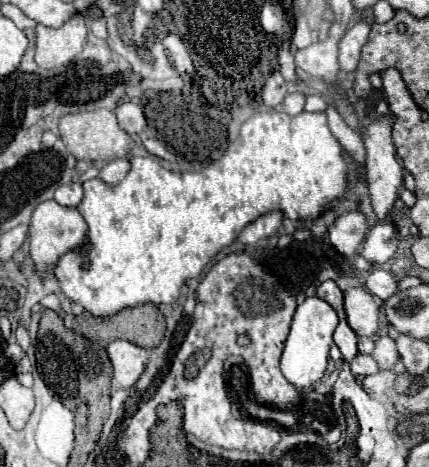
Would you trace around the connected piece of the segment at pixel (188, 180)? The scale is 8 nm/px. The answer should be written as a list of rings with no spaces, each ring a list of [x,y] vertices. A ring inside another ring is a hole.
[[[264,112],[264,114],[256,114],[252,116],[250,120],[246,120],[246,124],[242,126],[240,130],[240,136],[238,140],[228,146],[226,154],[208,164],[204,170],[200,172],[170,172],[166,168],[160,166],[160,162],[152,156],[136,156],[132,158],[132,170],[128,172],[128,176],[114,184],[114,186],[108,186],[106,182],[102,182],[100,178],[92,178],[92,180],[86,180],[84,182],[84,198],[78,206],[78,212],[84,216],[86,224],[88,224],[88,232],[86,232],[86,242],[80,246],[80,248],[74,248],[66,254],[62,254],[58,258],[58,262],[54,264],[54,276],[60,284],[60,292],[70,300],[70,302],[78,302],[82,304],[82,308],[86,312],[90,312],[92,316],[96,318],[108,318],[108,316],[114,316],[118,312],[122,312],[124,308],[132,308],[132,306],[138,306],[138,304],[146,304],[146,302],[152,302],[152,304],[172,304],[178,296],[180,296],[180,286],[188,280],[184,278],[184,274],[190,274],[190,278],[198,278],[202,274],[202,268],[226,246],[230,246],[236,236],[240,234],[240,230],[250,224],[252,220],[256,220],[258,216],[262,214],[268,214],[272,210],[280,210],[284,212],[284,216],[292,218],[292,220],[312,220],[314,216],[318,216],[330,202],[334,202],[342,192],[346,190],[346,162],[344,162],[344,156],[342,156],[342,146],[338,144],[338,140],[332,136],[328,124],[326,124],[326,114],[324,112],[300,112],[298,116],[288,116],[286,112]]]

